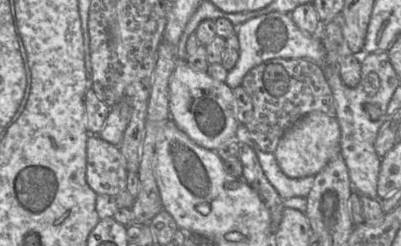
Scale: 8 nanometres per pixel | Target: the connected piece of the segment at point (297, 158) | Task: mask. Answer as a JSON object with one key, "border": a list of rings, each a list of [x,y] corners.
{"border":[[[313,111],[288,129],[273,154],[280,169],[288,177],[315,176],[341,154],[340,138],[341,130],[337,118],[334,115]]]}

